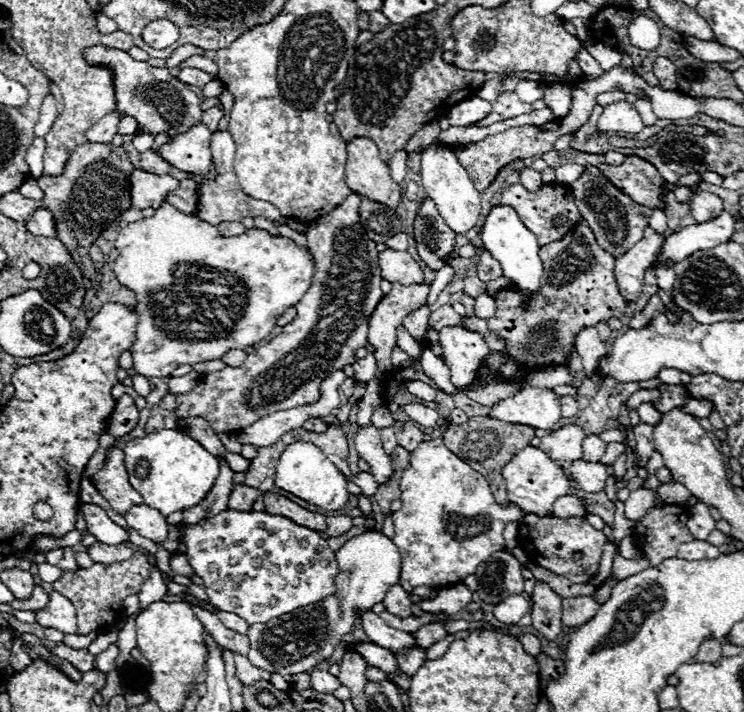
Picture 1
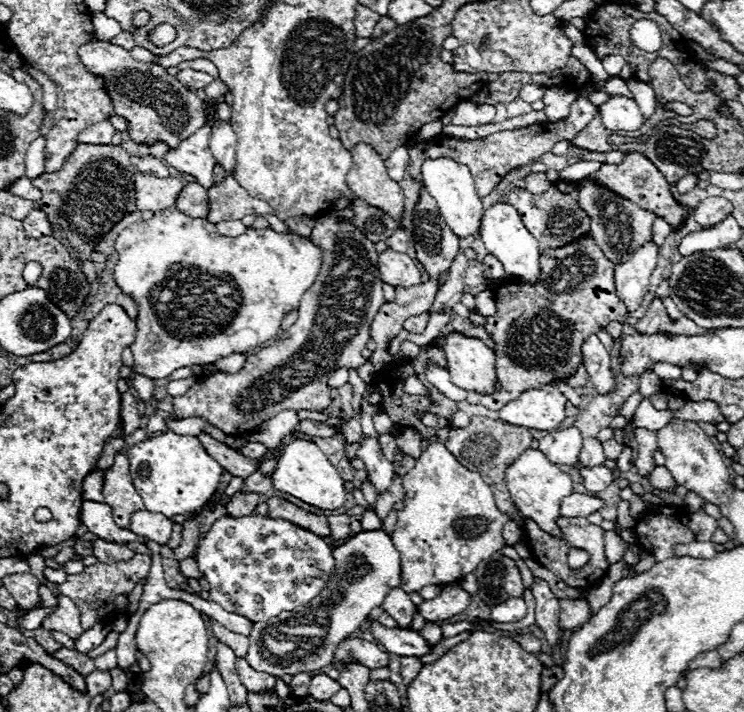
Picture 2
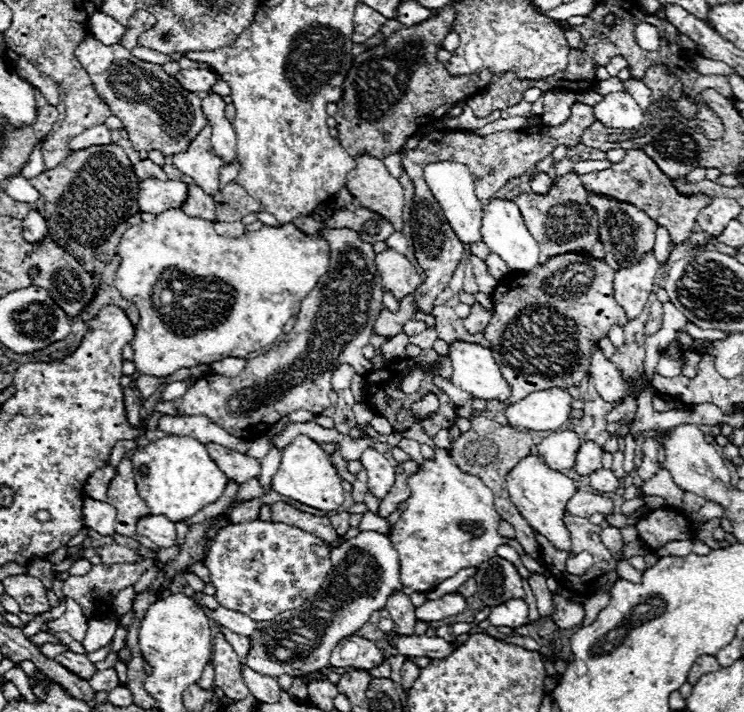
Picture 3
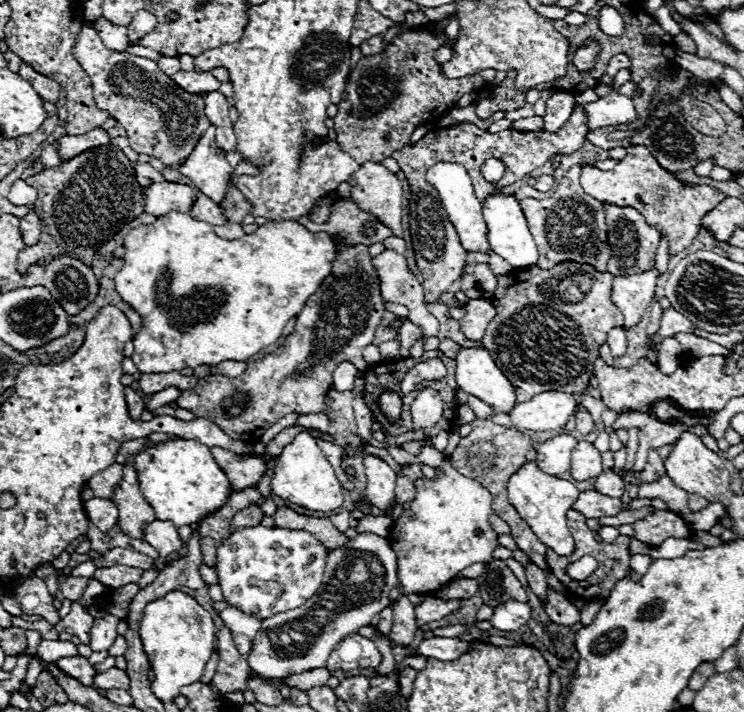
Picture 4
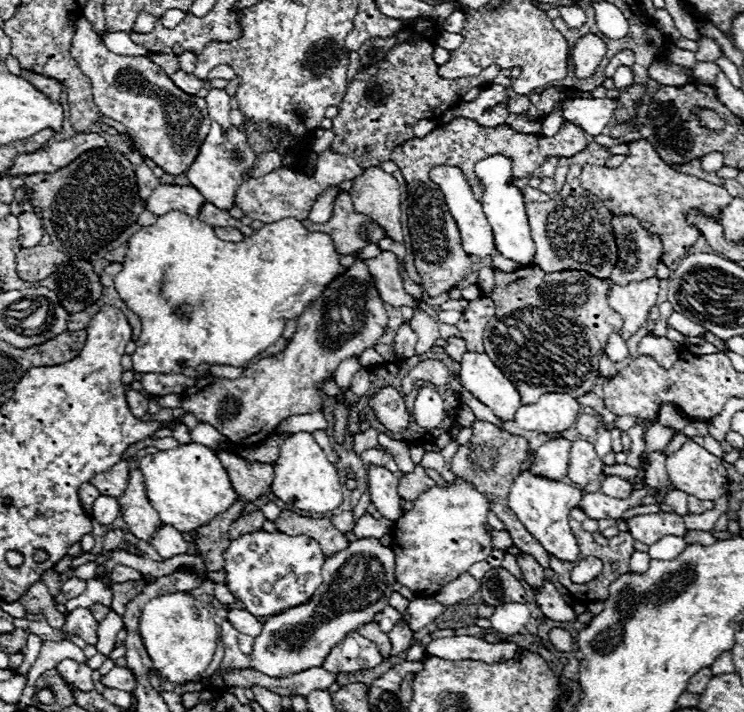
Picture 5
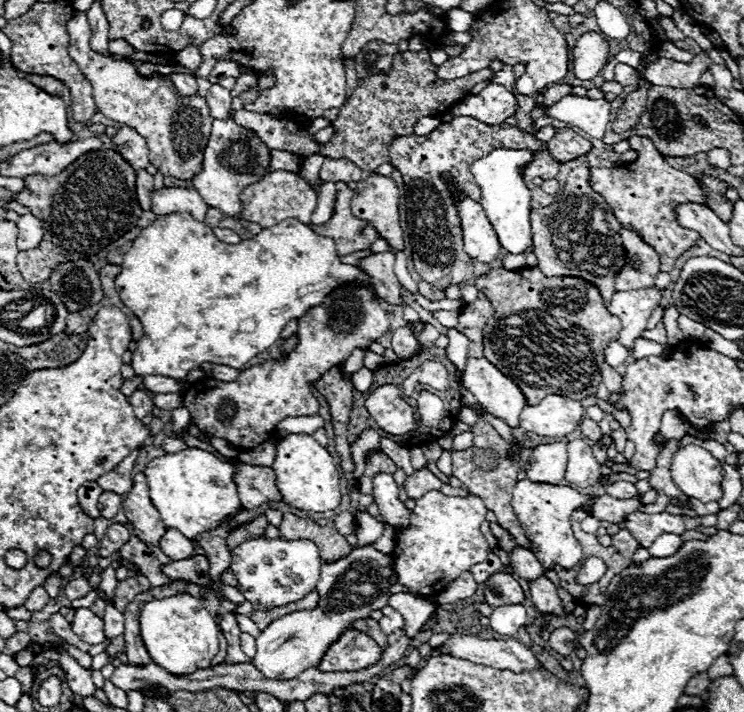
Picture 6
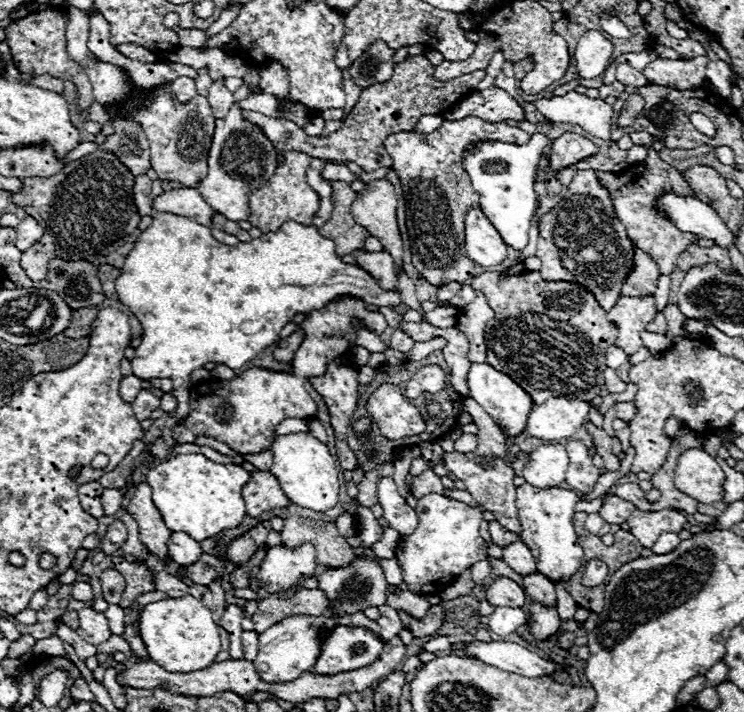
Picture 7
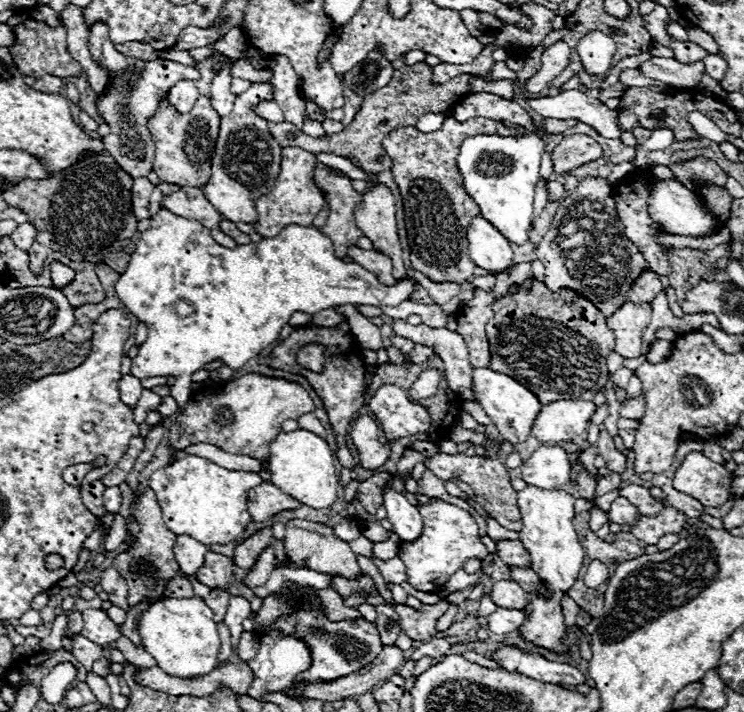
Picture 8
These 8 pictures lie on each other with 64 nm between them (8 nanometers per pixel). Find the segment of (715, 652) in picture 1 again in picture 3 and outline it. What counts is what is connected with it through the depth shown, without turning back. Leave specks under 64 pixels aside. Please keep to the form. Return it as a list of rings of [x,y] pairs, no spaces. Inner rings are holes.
[[[700,656],[700,658],[692,664],[692,668],[690,668],[688,682],[694,686],[702,674],[718,672],[718,668],[720,668],[720,666],[718,666],[718,662],[716,662],[716,658],[714,658],[714,656]]]

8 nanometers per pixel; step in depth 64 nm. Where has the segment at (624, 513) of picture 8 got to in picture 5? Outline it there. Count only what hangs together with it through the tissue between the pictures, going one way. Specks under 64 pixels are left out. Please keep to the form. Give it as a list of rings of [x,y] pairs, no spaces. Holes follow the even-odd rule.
[[[646,486],[646,488],[642,488],[642,490],[634,490],[632,496],[630,496],[630,498],[624,498],[624,500],[610,498],[610,496],[604,496],[604,494],[600,494],[600,492],[584,494],[582,504],[580,504],[580,510],[584,510],[586,516],[588,516],[588,518],[594,518],[594,520],[606,520],[606,518],[620,520],[626,510],[632,510],[632,508],[640,506],[642,498],[644,498],[648,492],[656,494],[656,490],[652,490],[650,486]]]

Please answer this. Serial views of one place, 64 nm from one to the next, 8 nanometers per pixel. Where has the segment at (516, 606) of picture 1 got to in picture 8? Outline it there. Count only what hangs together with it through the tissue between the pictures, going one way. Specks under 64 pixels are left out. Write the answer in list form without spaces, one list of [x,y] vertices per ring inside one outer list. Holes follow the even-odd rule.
[[[498,608],[488,616],[488,630],[494,634],[508,634],[512,630],[518,630],[526,620],[526,614],[522,610],[508,610]]]

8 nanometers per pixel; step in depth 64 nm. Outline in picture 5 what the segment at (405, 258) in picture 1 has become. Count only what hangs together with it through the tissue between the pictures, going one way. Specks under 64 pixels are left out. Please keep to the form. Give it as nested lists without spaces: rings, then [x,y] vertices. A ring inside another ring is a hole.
[[[380,252],[376,258],[364,260],[364,264],[370,268],[370,274],[374,276],[382,302],[390,306],[412,306],[414,304],[414,298],[410,298],[410,294],[406,294],[402,288],[398,260],[392,252]],[[424,312],[422,314],[414,314],[410,326],[418,337],[415,347],[417,355],[427,352],[434,345],[435,340],[440,338],[438,323],[428,314],[424,314]]]

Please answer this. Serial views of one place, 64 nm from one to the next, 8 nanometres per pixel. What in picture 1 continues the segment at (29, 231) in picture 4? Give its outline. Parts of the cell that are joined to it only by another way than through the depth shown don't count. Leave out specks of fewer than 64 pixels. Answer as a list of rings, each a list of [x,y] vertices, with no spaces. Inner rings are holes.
[[[38,208],[24,226],[30,234],[36,234],[36,236],[50,236],[50,238],[56,236],[52,214],[46,208]]]

